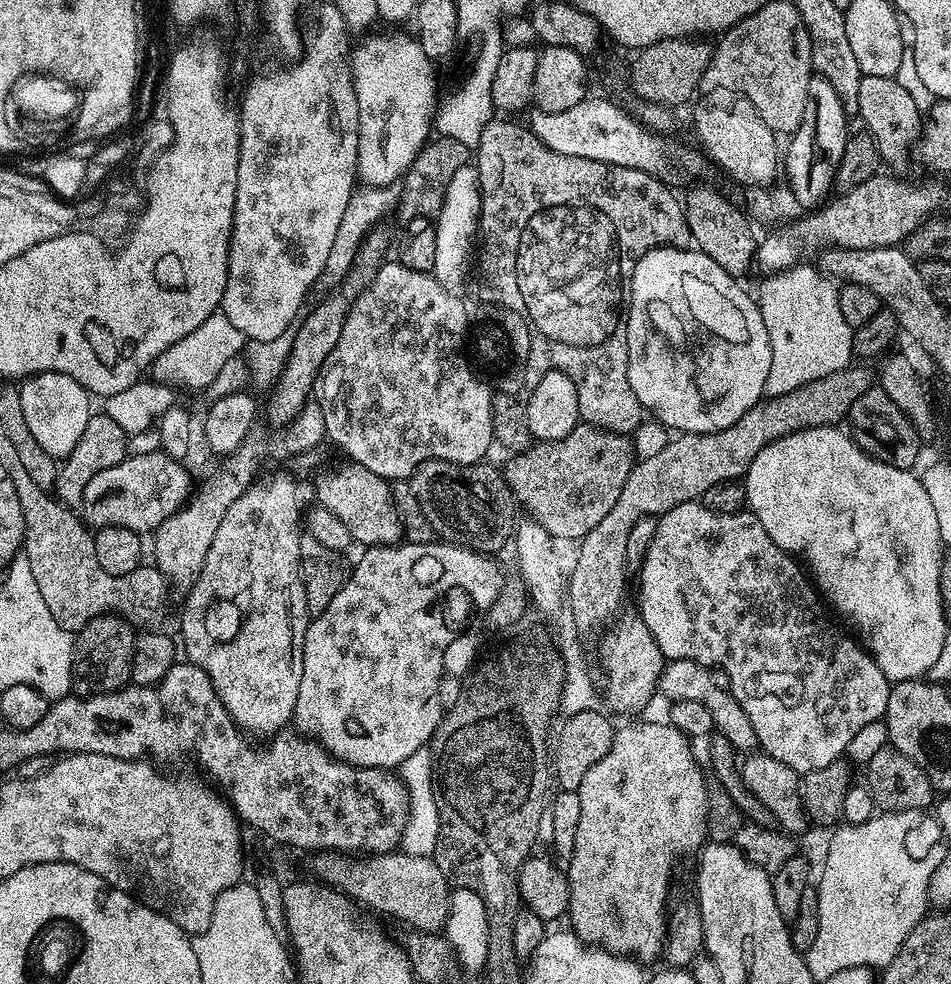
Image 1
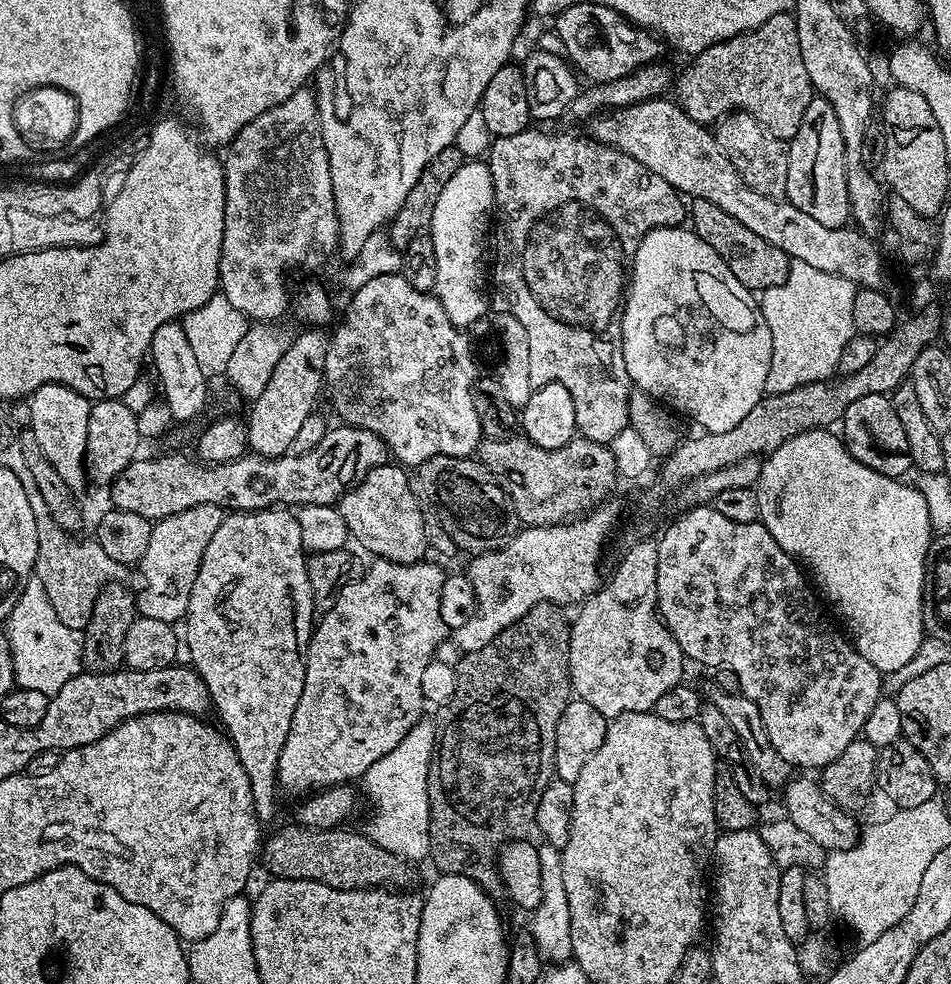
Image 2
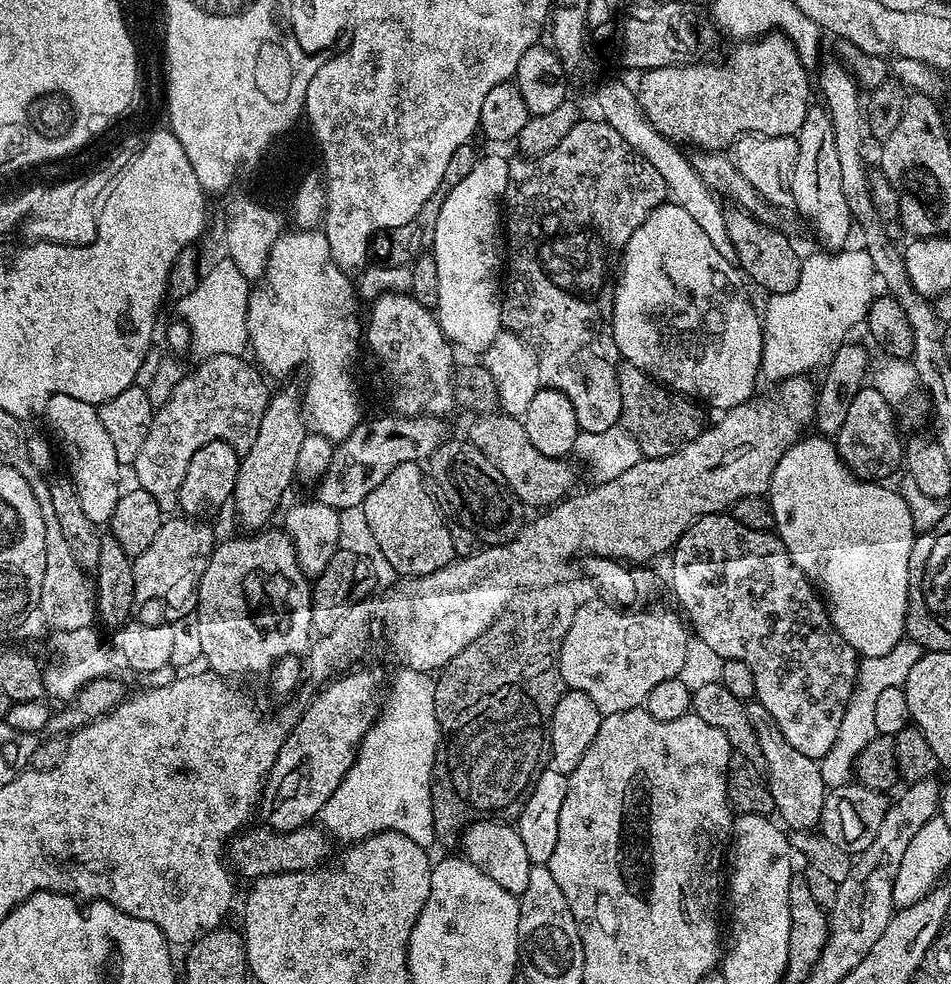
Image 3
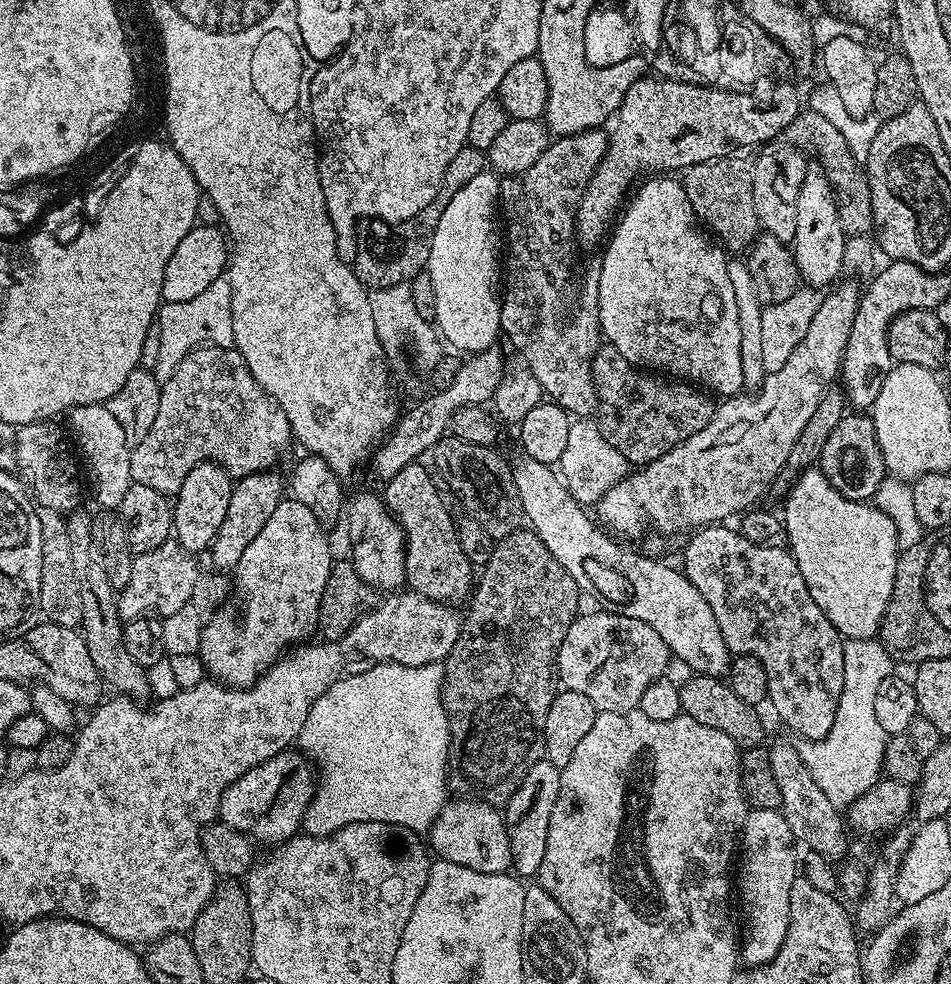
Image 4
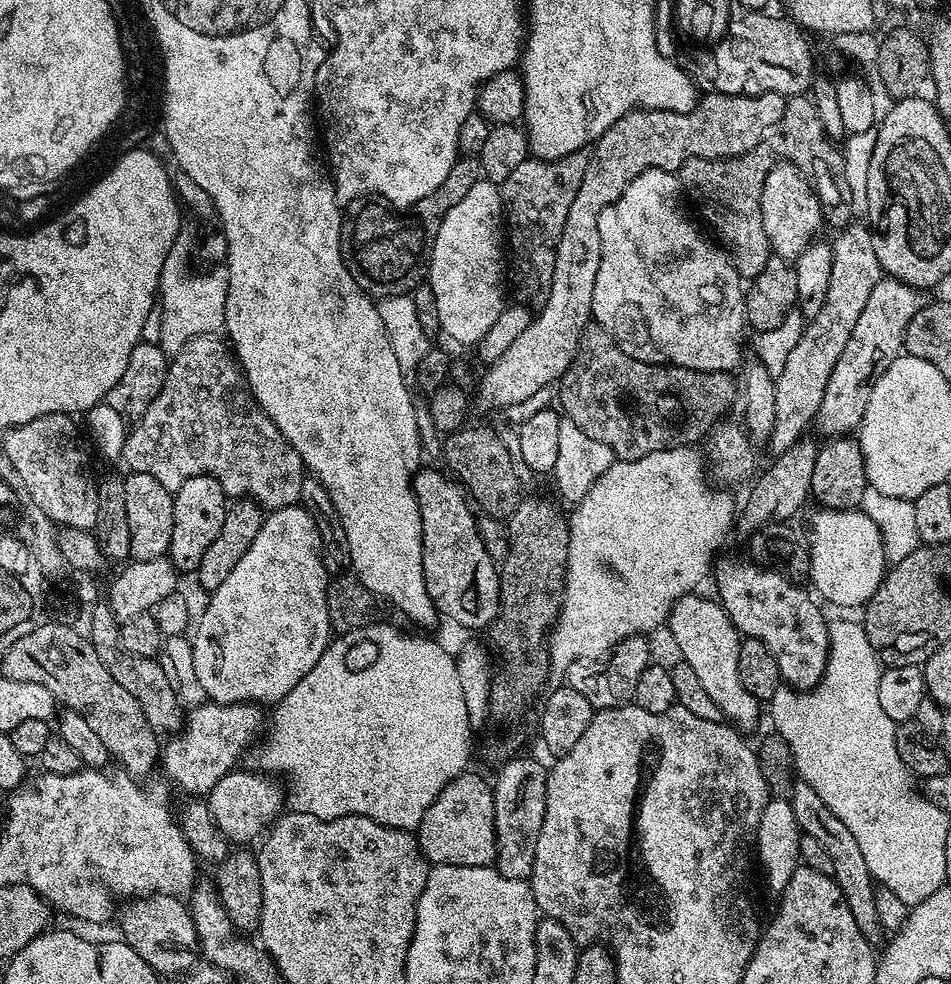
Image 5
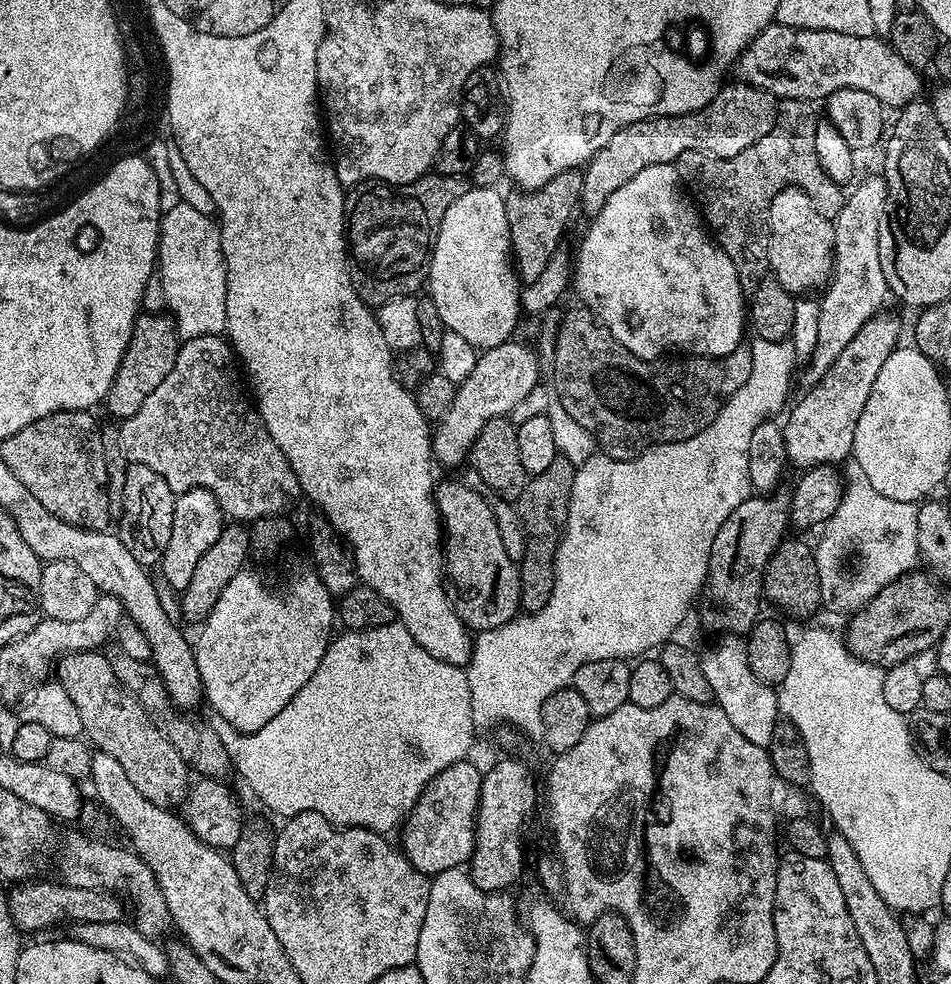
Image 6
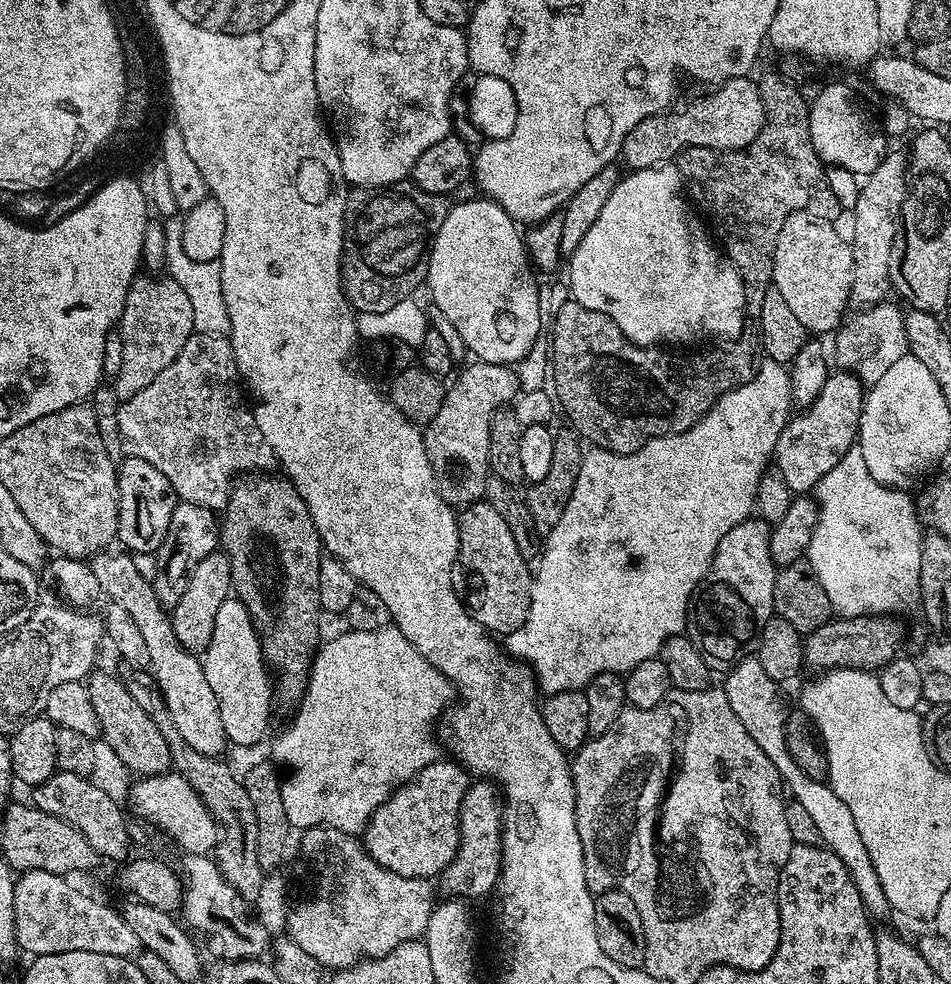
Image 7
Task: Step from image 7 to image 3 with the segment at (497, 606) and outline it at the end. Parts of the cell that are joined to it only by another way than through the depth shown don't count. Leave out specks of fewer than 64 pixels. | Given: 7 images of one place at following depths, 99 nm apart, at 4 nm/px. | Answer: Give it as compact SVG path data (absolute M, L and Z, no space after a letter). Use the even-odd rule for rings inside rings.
M402 462L398 470L386 474L385 480L370 490L362 505L373 542L380 547L385 562L404 578L434 574L452 563L457 555L452 532L444 525L445 513L439 503L432 501L433 493L430 488L428 493L427 487L425 469L417 462Z

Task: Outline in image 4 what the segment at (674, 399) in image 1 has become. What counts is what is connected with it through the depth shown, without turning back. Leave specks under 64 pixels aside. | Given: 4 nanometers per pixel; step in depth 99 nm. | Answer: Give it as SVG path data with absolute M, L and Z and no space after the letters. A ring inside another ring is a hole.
M648 179L652 180L646 181L644 185L641 183L635 189L635 192L637 191L636 197L634 197L634 192L631 199L627 201L626 207L623 209L619 219L615 221L614 227L610 232L610 239L603 249L603 252L605 251L604 265L600 268L600 281L596 280L594 284L598 300L598 310L600 311L600 331L603 339L611 347L616 348L618 354L622 354L622 358L626 358L631 364L635 364L641 370L655 370L657 373L667 374L669 377L679 378L684 382L691 382L693 385L699 386L701 389L707 390L709 393L715 394L720 398L735 396L743 389L740 387L744 384L744 328L740 325L740 304L736 301L736 284L732 281L731 270L728 269L727 258L729 259L729 257L726 255L723 247L713 243L702 231L694 210L690 206L690 200L686 198L686 190L683 183L679 179Z

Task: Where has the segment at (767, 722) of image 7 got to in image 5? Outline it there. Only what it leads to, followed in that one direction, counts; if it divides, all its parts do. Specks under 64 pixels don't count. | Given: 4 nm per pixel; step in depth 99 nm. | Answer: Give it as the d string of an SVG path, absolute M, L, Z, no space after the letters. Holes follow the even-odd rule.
M689 594L683 596L680 600L676 601L676 605L672 608L672 615L668 617L666 621L666 628L669 628L672 631L672 640L676 643L676 648L680 651L679 659L683 661L683 663L688 664L690 666L690 670L694 670L694 675L702 681L702 687L706 689L706 694L710 694L710 698L715 704L718 705L718 710L720 711L721 717L727 723L735 726L741 733L748 734L748 731L751 730L752 727L755 726L756 723L760 720L760 708L762 708L761 701L756 700L754 698L754 694L750 694L750 690L746 690L746 686L742 686L742 678L738 674L738 650L740 649L741 635L740 631L734 626L734 622L731 618L726 614L726 610L723 606L721 606L715 599L707 600L704 596L696 596L700 594Z

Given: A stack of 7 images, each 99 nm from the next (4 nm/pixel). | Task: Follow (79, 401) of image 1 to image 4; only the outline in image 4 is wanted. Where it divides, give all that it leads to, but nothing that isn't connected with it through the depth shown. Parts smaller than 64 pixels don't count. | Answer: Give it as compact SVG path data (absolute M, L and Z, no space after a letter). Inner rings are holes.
M87 404L69 411L68 418L78 440L78 446L86 462L86 470L98 505L104 510L117 509L126 490L134 482L130 462L132 461L131 445L126 438L125 430L118 423L118 418L110 413L103 404Z

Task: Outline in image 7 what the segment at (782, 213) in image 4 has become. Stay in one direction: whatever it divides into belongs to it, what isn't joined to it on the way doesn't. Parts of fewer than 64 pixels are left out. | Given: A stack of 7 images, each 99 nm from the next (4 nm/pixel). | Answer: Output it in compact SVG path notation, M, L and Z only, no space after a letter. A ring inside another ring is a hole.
M791 212L778 230L772 251L774 290L782 294L794 318L812 334L831 333L845 319L844 307L849 307L852 298L852 245L840 237L836 226L809 212Z

